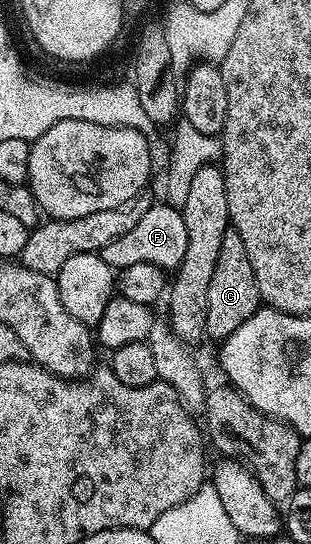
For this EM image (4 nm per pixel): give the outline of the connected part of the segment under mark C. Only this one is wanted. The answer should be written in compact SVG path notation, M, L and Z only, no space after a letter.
M232 229L224 233L224 241L220 241L220 254L216 256L216 269L212 269L212 281L208 281L208 301L206 308L205 338L221 341L227 339L252 313L258 310L260 300L256 289L256 277L252 273L252 264L248 262L248 253L244 250L244 241L240 241L240 233Z

